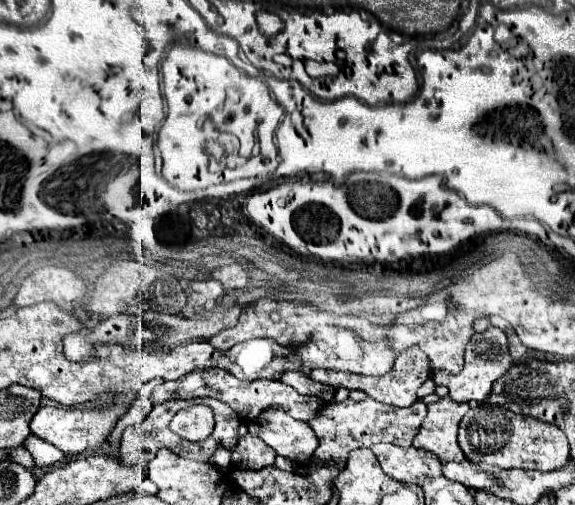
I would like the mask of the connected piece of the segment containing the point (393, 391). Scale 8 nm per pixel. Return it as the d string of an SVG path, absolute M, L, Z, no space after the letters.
M408 349L398 355L394 361L394 367L384 377L366 377L366 375L354 375L354 373L342 373L342 371L326 371L326 369L314 369L310 377L318 383L332 385L332 387L346 387L346 389L362 389L373 399L392 405L394 407L409 407L417 399L418 387L430 377L430 361L420 349Z

